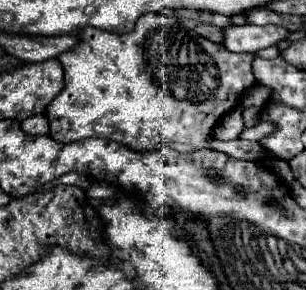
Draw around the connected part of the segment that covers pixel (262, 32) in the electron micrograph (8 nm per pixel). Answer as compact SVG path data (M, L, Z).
M229 25L223 29L225 47L235 53L251 53L255 55L261 49L267 49L289 35L289 29L281 29L277 25Z

